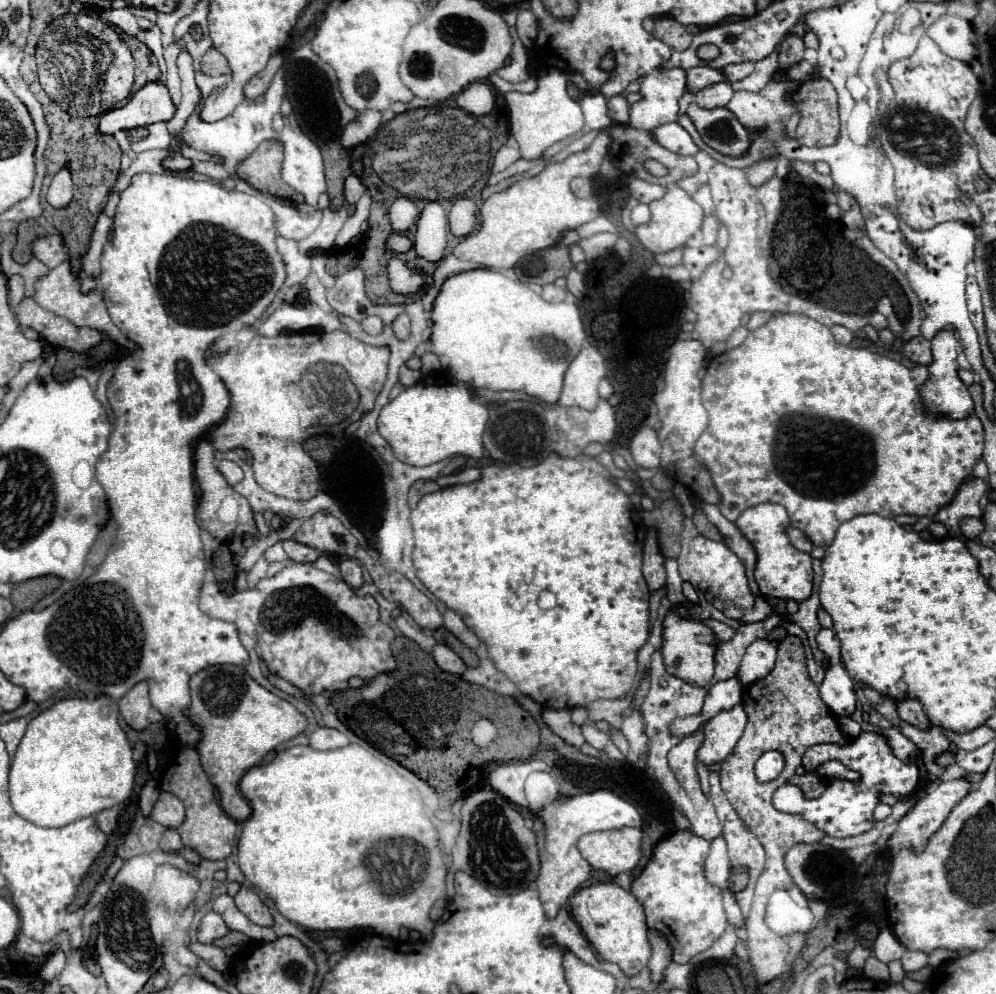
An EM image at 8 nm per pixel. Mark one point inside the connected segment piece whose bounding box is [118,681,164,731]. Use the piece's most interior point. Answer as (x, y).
(135, 707)

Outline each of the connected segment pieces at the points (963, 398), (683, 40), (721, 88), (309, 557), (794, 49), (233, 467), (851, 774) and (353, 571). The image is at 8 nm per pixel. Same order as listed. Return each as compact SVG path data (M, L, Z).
M944 329L938 331L932 339L932 363L928 365L930 377L926 379L924 385L918 387L918 395L920 401L924 405L924 411L936 417L948 417L948 419L964 419L968 415L974 413L974 401L968 393L968 387L962 383L962 379L958 377L958 337L952 329Z
M672 17L654 19L654 37L658 37L660 41L664 41L666 45L670 45L676 51L684 51L692 43L692 35Z
M714 83L710 87L704 87L702 91L696 93L696 103L704 109L716 109L716 107L726 107L728 101L732 99L734 91L730 87L730 83Z
M286 539L286 541L282 541L282 545L284 545L284 551L288 553L288 557L296 563L314 563L320 555L316 549L308 547L308 545L302 545L294 539Z
M788 35L780 47L780 53L778 53L778 67L782 71L790 69L792 65L796 65L800 61L800 55L804 55L802 39L796 35Z
M220 461L220 463L218 463L218 469L220 469L220 473L224 475L224 479L226 479L230 485L236 485L236 483L242 481L242 477L244 477L242 469L240 469L234 461Z
M826 761L826 763L818 765L814 773L820 775L820 777L826 777L826 779L838 777L838 779L848 779L848 781L856 781L856 779L860 777L856 771L850 771L850 769L844 767L840 761Z
M344 559L344 561L340 561L340 575L342 575L342 579L348 583L348 585L352 585L352 587L360 587L362 583L364 583L364 577L362 577L362 569L360 569L360 565L354 561L354 559Z

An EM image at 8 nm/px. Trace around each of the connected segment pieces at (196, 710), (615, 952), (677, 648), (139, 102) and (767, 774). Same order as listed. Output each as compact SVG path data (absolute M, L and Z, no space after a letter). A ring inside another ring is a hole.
M238 665L206 667L190 679L190 689L192 707L188 709L188 717L202 729L202 739L196 745L202 767L220 791L224 811L236 821L244 821L250 815L250 807L238 793L238 781L244 771L258 765L268 751L300 735L308 725L306 717L294 705L258 685Z
M600 883L578 889L570 897L570 913L580 925L586 939L600 953L604 961L616 963L624 975L638 975L650 961L650 941L648 926L642 905L638 899L622 889L618 883Z
M686 607L672 609L664 621L664 641L662 641L662 655L666 671L676 675L678 679L688 679L696 687L706 687L714 675L714 647L716 637L704 623L688 619Z
M146 83L120 109L110 109L100 115L98 131L112 135L120 129L146 127L158 121L170 121L176 113L170 93L162 83Z
M766 751L760 755L760 759L756 761L754 769L756 769L756 779L760 783L766 783L766 781L772 781L776 779L782 769L784 769L784 755L780 751Z

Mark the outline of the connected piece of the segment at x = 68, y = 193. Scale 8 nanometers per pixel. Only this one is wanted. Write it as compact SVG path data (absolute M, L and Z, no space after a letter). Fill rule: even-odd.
M62 167L60 173L56 173L46 193L46 199L52 207L66 207L72 201L72 177L68 173L68 167Z

